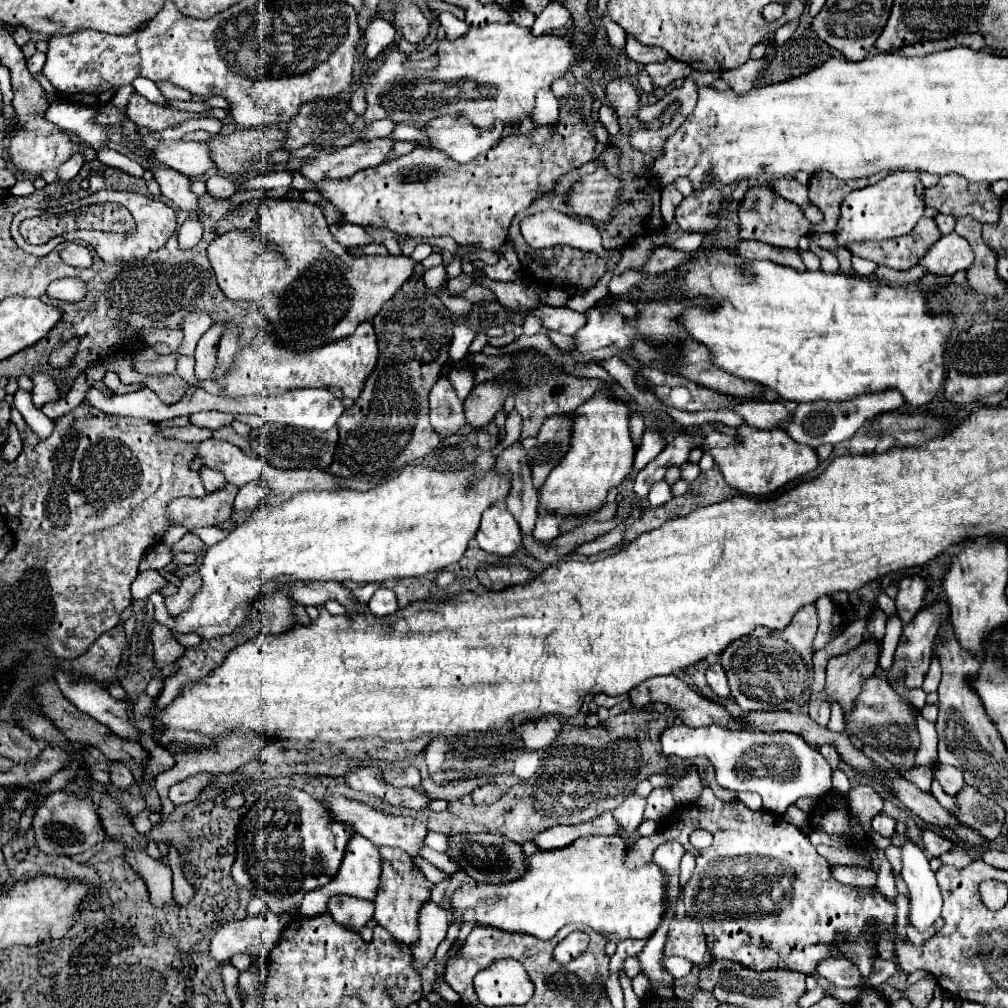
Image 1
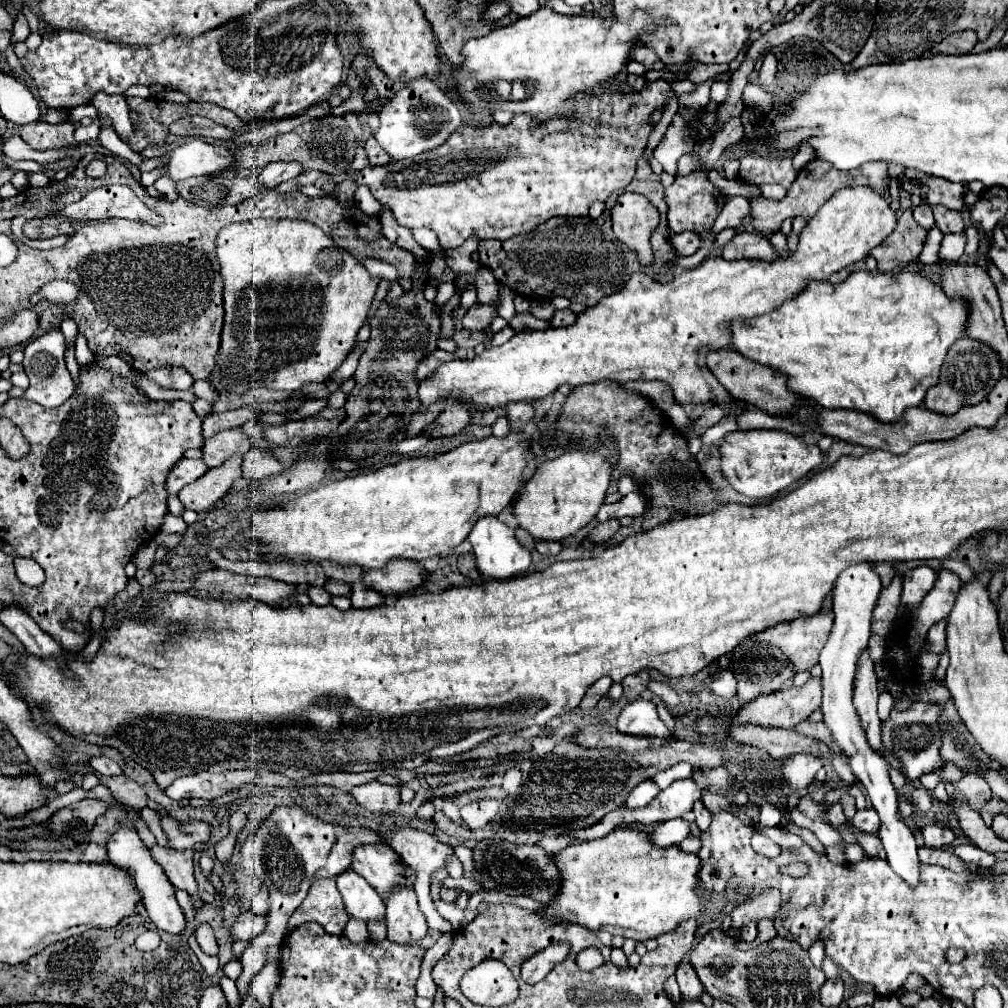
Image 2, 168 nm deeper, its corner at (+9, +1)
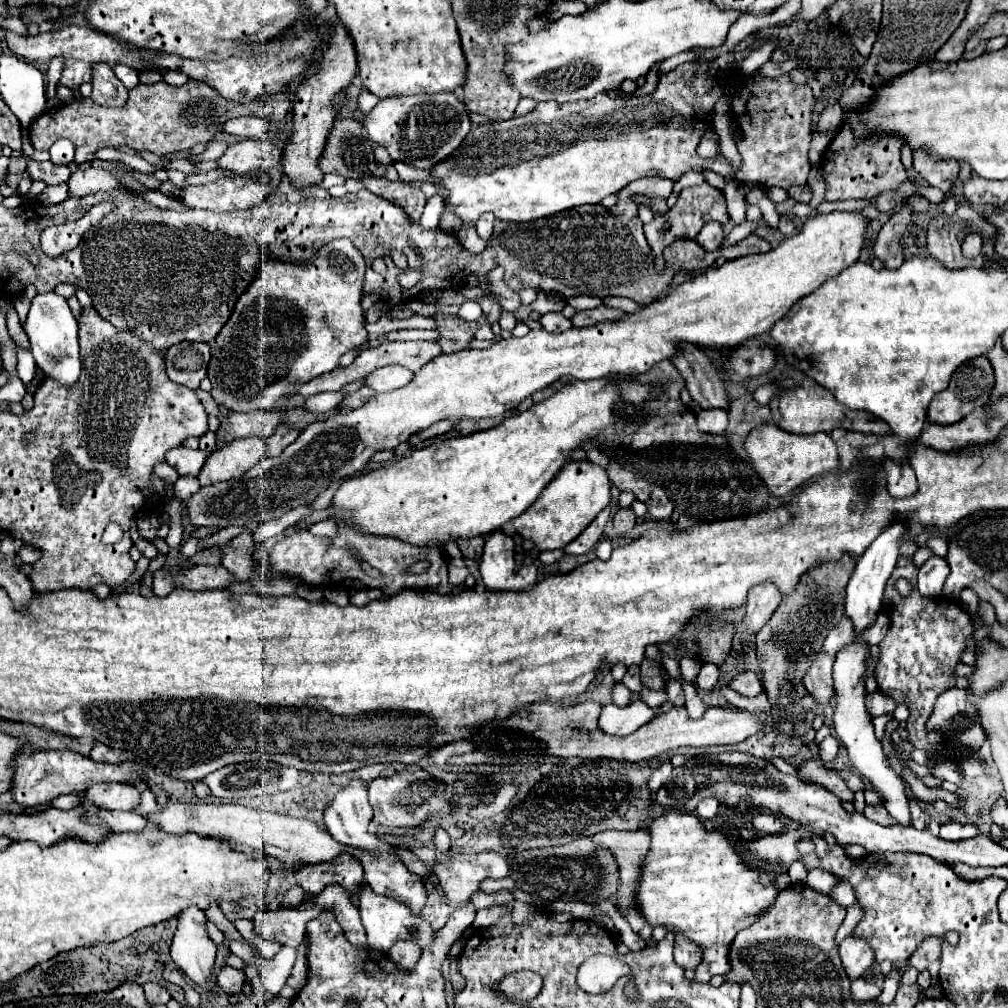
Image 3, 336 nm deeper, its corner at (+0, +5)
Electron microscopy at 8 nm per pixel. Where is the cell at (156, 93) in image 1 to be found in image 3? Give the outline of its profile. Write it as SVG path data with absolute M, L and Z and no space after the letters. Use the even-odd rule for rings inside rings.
M117 65L113 71L115 71L115 75L119 77L119 81L121 81L127 89L133 89L133 87L139 83L137 73L135 73L133 69L127 69L125 65Z

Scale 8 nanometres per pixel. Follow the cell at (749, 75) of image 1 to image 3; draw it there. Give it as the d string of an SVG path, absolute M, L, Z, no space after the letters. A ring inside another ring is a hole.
M701 183L697 187L687 187L681 191L677 203L669 209L669 213L659 221L661 227L653 227L651 223L645 223L645 237L649 241L649 247L655 255L659 255L667 245L671 245L671 241L675 239L695 239L699 229L707 223L707 221L717 221L717 223L727 223L729 221L729 213L727 213L727 205L725 205L725 197L723 191L711 187L709 183Z

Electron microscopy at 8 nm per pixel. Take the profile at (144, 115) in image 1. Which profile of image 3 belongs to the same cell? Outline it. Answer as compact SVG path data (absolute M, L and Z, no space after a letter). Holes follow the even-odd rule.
M189 81L183 87L171 87L167 83L155 83L155 85L143 85L139 83L135 89L129 91L129 101L125 107L99 107L93 99L73 99L69 105L61 105L57 109L49 109L43 113L43 117L35 119L29 127L29 139L31 145L39 151L49 149L57 139L65 137L75 145L75 163L85 163L93 159L93 153L101 147L115 147L115 145L129 145L137 151L151 151L157 155L167 155L173 151L187 151L197 143L205 143L211 141L221 129L219 125L227 119L233 117L245 117L245 115L255 115L261 117L265 121L271 123L279 123L285 119L285 115L291 109L291 99L289 93L283 93L279 97L265 97L263 101L255 101L255 105L231 105L231 101L223 101L223 97L219 97L219 93L215 93L215 89L211 89L209 85L203 85L199 81Z

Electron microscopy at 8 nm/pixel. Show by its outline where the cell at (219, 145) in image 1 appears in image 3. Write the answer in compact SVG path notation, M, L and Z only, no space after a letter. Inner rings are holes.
M335 119L333 129L325 141L325 149L323 155L319 157L319 169L323 173L337 173L343 177L353 177L353 179L363 179L369 177L377 171L377 163L375 163L375 155L373 155L373 143L367 137L365 127L355 121L355 119Z

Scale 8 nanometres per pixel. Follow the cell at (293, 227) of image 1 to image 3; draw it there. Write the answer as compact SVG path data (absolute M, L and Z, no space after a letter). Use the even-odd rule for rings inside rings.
M335 239L335 243L319 247L315 259L307 263L291 263L273 257L263 259L259 273L237 299L229 321L211 347L207 377L213 383L213 399L231 411L269 409L277 399L291 395L299 385L337 369L341 355L367 341L365 313L361 307L363 281L365 261L349 239Z

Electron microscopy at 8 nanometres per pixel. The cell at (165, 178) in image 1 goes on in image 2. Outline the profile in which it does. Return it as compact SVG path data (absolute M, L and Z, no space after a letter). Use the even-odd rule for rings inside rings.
M96 93L90 101L98 113L106 113L114 121L114 129L120 137L132 135L132 123L130 123L130 109L124 99L124 95L108 95L108 93Z

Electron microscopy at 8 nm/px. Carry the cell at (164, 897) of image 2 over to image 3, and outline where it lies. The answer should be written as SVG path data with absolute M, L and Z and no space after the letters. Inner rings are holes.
M187 907L177 915L177 931L171 945L171 959L191 981L207 987L213 963L215 943L207 937L205 915L199 907Z

